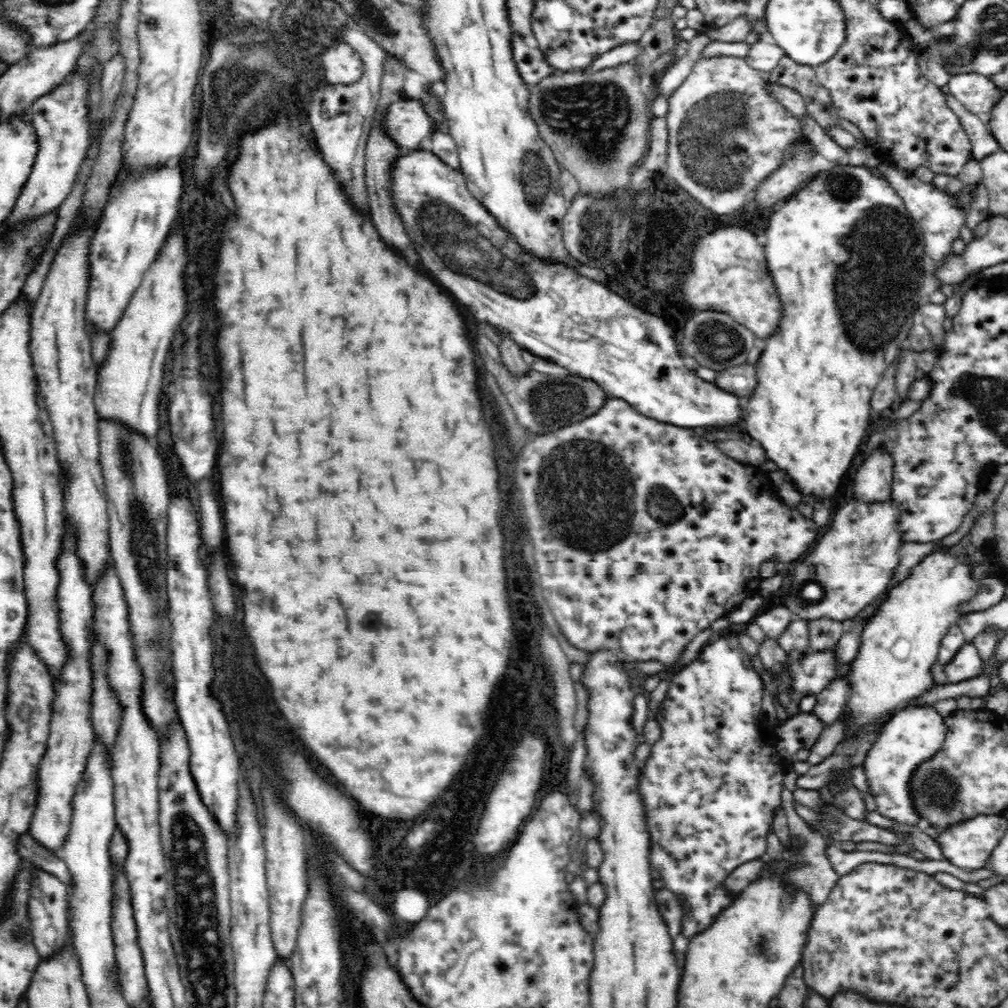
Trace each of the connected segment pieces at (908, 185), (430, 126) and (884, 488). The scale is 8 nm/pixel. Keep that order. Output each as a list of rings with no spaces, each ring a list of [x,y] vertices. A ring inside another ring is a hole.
[[[884,162],[878,168],[892,185],[892,188],[901,196],[905,207],[910,213],[910,216],[916,221],[916,224],[922,231],[923,245],[928,254],[934,259],[936,268],[942,266],[944,258],[948,254],[952,254],[952,242],[958,238],[958,232],[962,228],[962,222],[964,222],[964,212],[956,210],[954,206],[954,198],[936,190],[934,186],[930,186],[930,183],[924,183],[917,179],[915,176],[905,176],[903,174],[904,169],[899,167],[892,167],[892,165]]]
[[[402,98],[388,108],[385,126],[390,137],[402,147],[420,148],[422,140],[436,131],[430,113],[424,107],[424,101]]]
[[[878,448],[871,457],[860,464],[854,479],[854,496],[860,498],[860,500],[883,500],[883,502],[888,502],[891,495],[891,482],[892,459]]]

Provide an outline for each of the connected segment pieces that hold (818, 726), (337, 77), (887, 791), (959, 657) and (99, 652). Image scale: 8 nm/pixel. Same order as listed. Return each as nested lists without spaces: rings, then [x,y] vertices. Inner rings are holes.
[[[799,712],[795,717],[786,719],[772,731],[778,738],[775,757],[780,760],[793,759],[798,751],[810,752],[820,740],[828,723],[824,723],[814,712]]]
[[[348,44],[328,49],[321,58],[329,84],[356,84],[364,74],[362,57]]]
[[[914,705],[894,712],[863,760],[867,790],[876,802],[876,813],[900,826],[921,826],[923,817],[911,802],[909,780],[913,770],[941,748],[946,734],[945,718],[935,711],[934,705]]]
[[[965,643],[943,667],[948,684],[956,684],[994,670],[992,662],[982,663],[973,644]]]
[[[92,636],[92,671],[94,671],[94,694],[92,694],[92,723],[94,736],[102,739],[111,750],[120,724],[121,708],[109,690],[105,679],[107,652]]]

